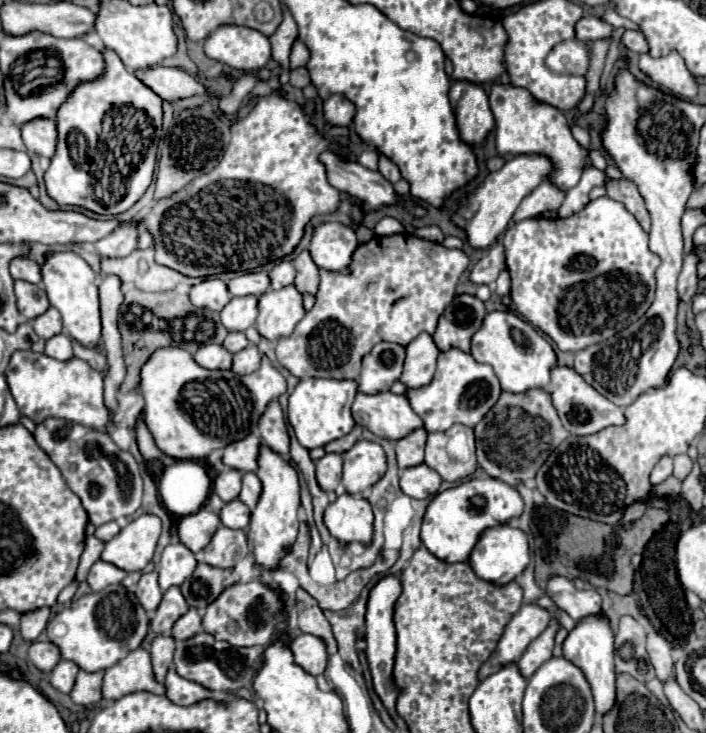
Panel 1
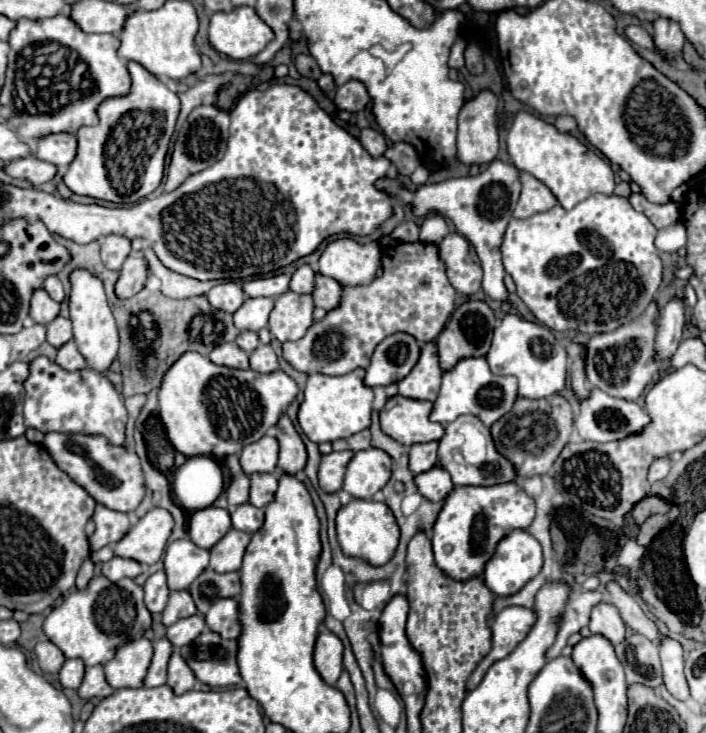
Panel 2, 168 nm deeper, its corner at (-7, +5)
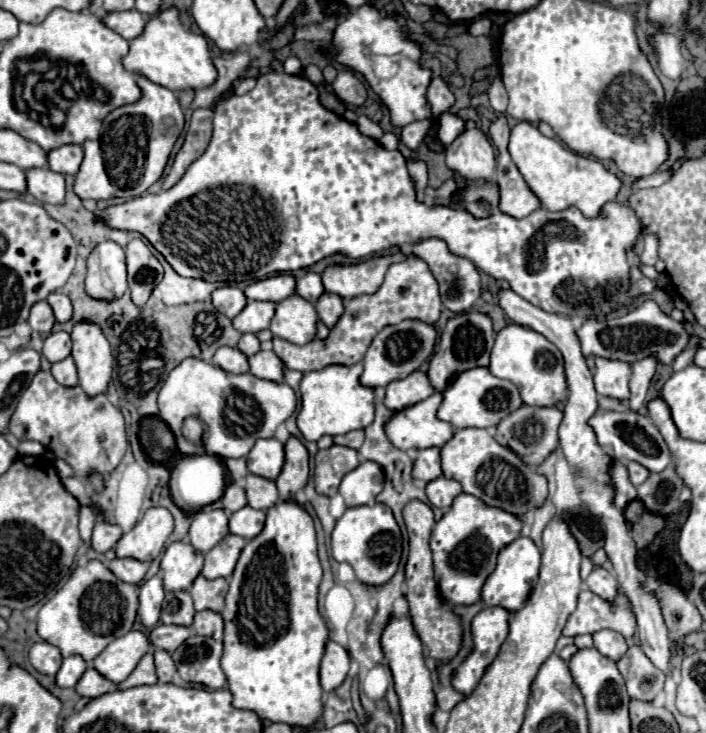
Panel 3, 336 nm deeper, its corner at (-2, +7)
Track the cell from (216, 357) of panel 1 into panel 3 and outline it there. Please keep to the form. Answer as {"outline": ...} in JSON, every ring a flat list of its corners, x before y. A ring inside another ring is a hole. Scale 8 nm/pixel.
{"outline":[[220,347,212,359,214,365,222,367,224,371,232,373,232,375,238,375,238,373,248,373,248,357,238,351,238,349,232,349,232,347]]}

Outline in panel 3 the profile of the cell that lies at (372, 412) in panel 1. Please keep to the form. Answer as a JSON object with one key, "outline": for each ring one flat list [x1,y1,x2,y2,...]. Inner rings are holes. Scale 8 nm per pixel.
{"outline":[[432,393,414,407,392,413,390,421,386,423,386,433,392,445,402,451,444,447,452,439,454,429,436,417,440,401,440,393]]}

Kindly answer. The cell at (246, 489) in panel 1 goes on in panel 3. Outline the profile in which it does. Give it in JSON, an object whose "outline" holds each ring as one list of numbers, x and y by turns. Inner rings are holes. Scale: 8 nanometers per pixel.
{"outline":[[248,475,244,481,244,491,248,497,248,505,254,509,270,509,278,501,278,489,276,483,258,475]]}

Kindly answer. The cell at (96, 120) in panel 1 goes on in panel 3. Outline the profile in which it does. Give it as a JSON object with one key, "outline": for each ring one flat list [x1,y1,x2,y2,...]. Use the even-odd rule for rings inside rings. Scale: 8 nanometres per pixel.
{"outline":[[140,75,138,87,142,89,140,101,112,111,104,119,100,137,82,145,84,161,74,181,74,193,80,199,132,199,142,195,162,177,172,147,184,129,184,113,174,91,156,85]]}

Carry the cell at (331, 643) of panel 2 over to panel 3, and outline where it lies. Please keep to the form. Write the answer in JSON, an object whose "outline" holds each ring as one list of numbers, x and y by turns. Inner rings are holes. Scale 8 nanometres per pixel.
{"outline":[[328,641,326,653,322,659,322,667,320,667,322,689,328,693,328,691,334,691,336,687,340,687,348,675,348,669,350,669,348,651,342,645]]}

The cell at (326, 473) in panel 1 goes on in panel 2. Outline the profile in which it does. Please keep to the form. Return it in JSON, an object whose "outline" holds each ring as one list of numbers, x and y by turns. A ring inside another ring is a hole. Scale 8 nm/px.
{"outline":[[333,451,329,455,323,455,321,467,319,467,319,487,323,491,337,493,341,489,345,467,351,457,353,457,353,451]]}

